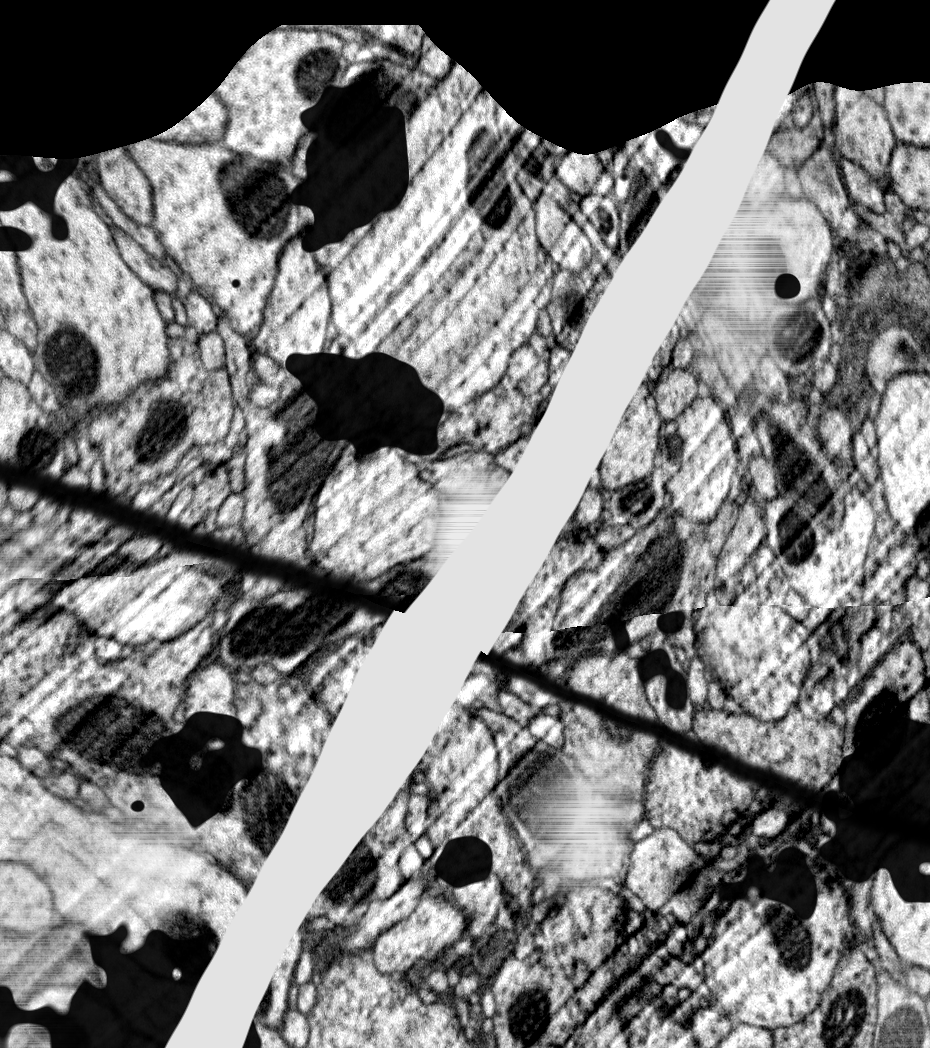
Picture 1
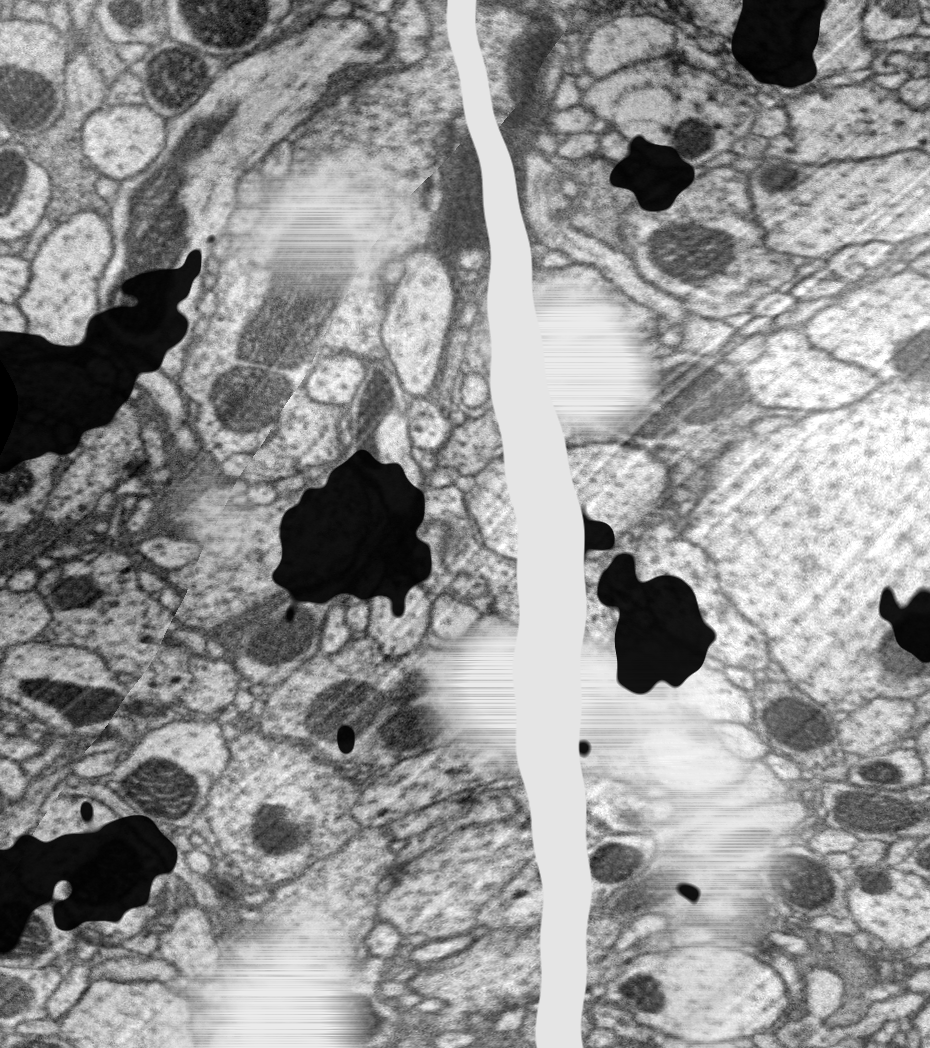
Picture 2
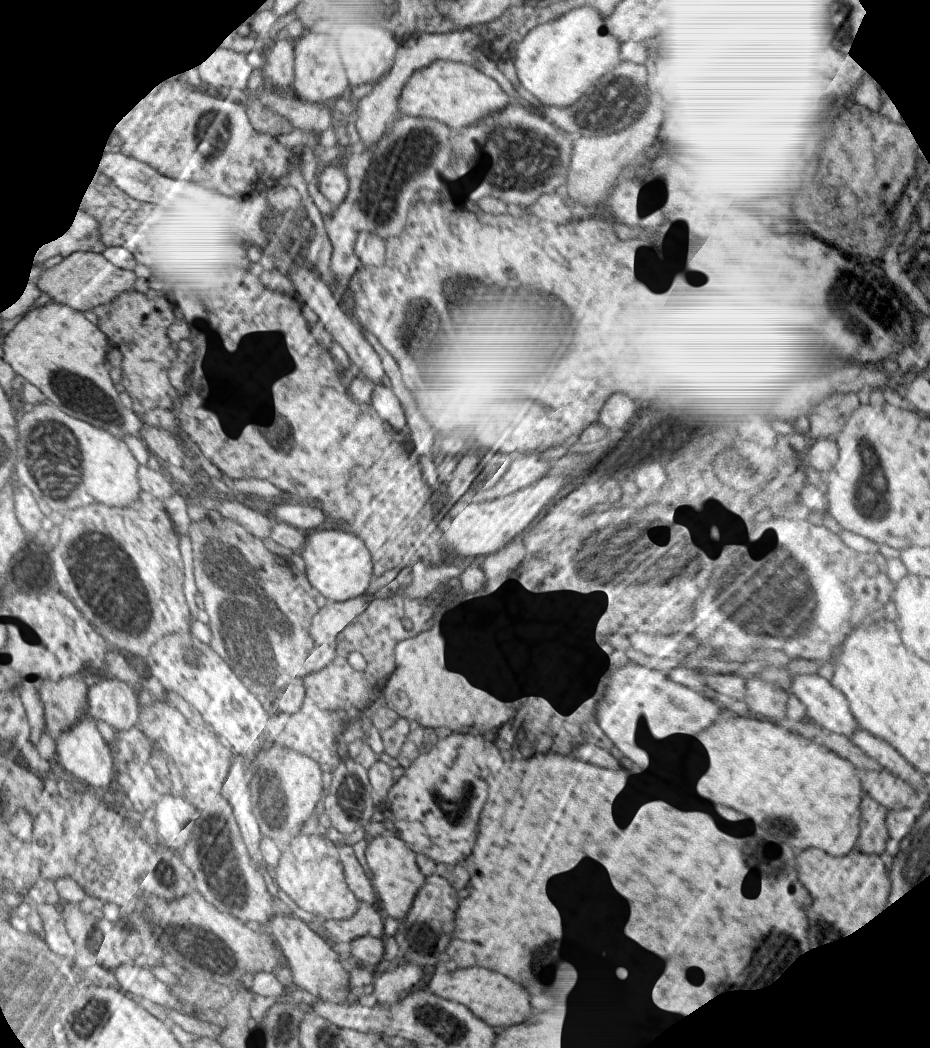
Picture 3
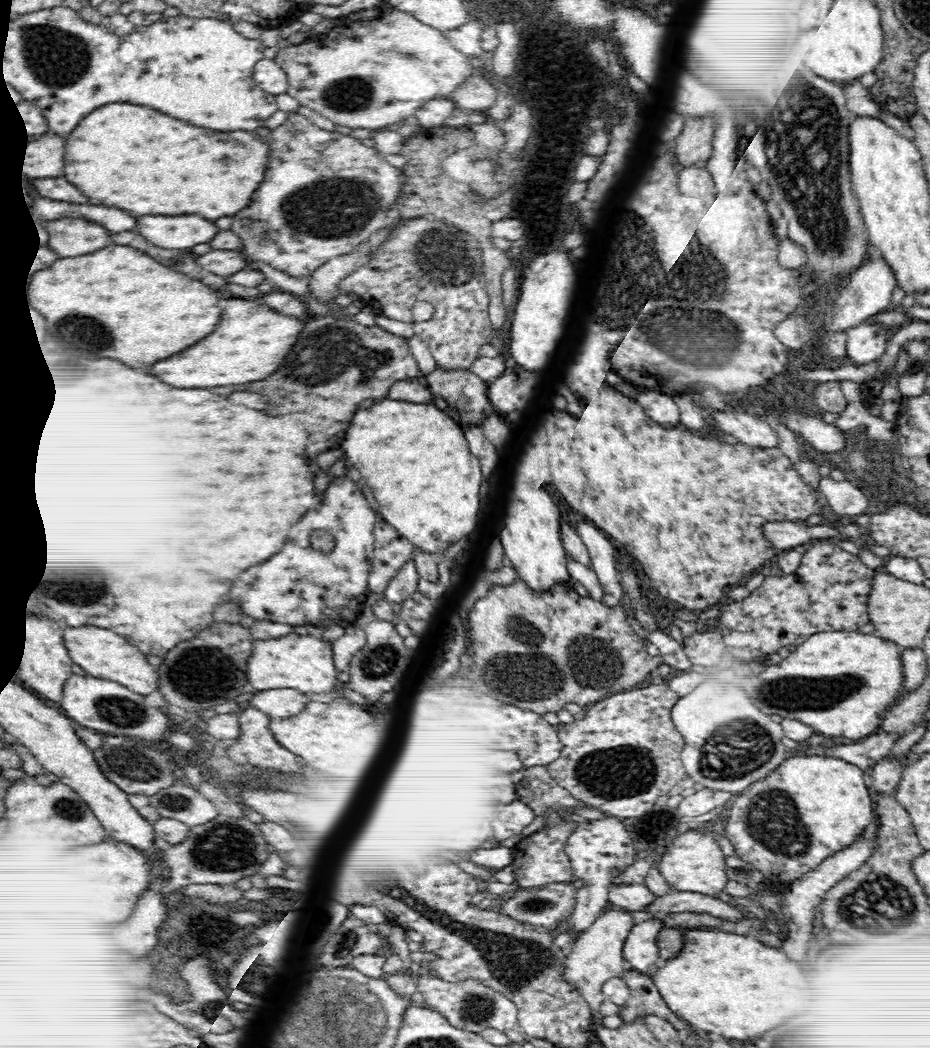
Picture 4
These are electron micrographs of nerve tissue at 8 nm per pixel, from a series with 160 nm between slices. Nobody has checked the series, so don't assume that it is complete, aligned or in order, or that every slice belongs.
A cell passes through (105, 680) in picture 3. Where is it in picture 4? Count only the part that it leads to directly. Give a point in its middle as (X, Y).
(513, 820)

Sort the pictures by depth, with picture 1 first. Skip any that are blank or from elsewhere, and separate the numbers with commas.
1, 2, 4, 3

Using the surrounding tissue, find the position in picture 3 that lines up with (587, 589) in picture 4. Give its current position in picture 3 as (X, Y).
(278, 549)

